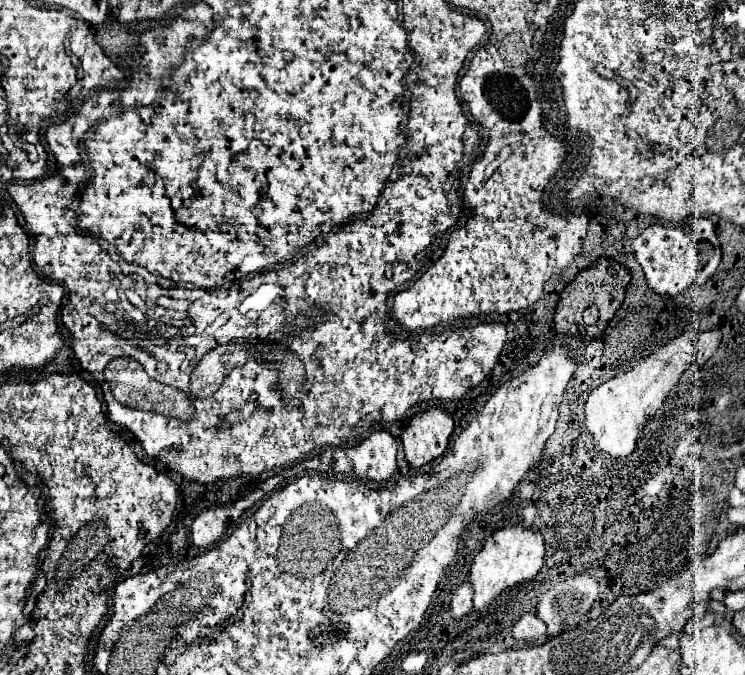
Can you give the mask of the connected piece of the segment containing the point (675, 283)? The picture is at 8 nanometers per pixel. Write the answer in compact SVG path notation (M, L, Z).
M706 217L696 219L698 225L650 225L634 239L634 253L646 273L648 285L660 295L678 295L692 283L708 281L720 265L720 241L714 223Z

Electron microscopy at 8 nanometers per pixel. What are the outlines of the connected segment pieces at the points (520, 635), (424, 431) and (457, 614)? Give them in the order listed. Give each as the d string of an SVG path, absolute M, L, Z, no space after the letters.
M524 613L518 617L518 621L512 627L512 637L516 641L526 641L526 643L536 643L538 637L546 637L546 627L544 621L540 621L534 613Z
M430 407L428 411L414 415L402 433L408 463L412 467L422 467L440 457L448 447L452 429L454 421L450 413L440 407Z
M464 581L452 595L452 615L454 619L460 619L470 611L472 611L472 585Z

